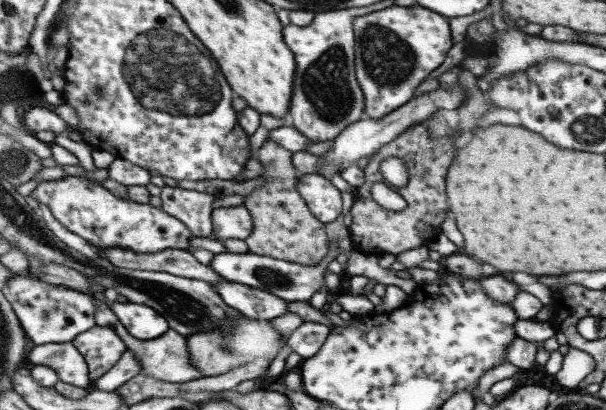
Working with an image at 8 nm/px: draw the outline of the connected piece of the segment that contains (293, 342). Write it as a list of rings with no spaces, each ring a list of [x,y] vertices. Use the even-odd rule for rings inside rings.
[[[302,322],[286,338],[292,352],[301,356],[302,359],[310,358],[322,346],[328,336],[330,328],[317,322]]]

